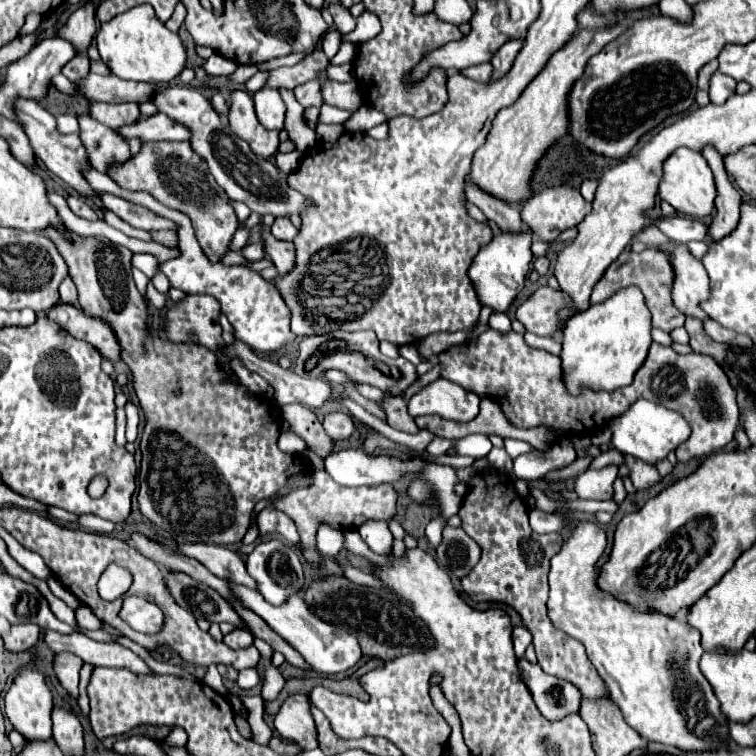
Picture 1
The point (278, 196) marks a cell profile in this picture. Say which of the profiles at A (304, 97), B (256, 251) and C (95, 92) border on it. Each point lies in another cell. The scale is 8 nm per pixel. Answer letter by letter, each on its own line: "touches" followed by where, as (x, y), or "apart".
A: apart
B: apart
C: touches (153, 93)

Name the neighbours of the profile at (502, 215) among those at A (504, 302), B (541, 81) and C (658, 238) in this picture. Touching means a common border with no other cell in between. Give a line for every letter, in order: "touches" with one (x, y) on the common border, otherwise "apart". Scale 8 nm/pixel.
A: touches (514, 232)
B: touches (492, 194)
C: apart

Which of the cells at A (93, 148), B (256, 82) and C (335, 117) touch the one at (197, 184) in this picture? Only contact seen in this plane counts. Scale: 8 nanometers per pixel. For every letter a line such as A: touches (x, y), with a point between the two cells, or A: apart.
A: touches (118, 164)
B: apart
C: apart

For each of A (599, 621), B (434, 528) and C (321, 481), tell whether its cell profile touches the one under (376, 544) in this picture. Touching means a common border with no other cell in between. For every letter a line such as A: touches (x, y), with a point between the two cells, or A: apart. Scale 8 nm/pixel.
A: apart
B: apart
C: touches (372, 518)

